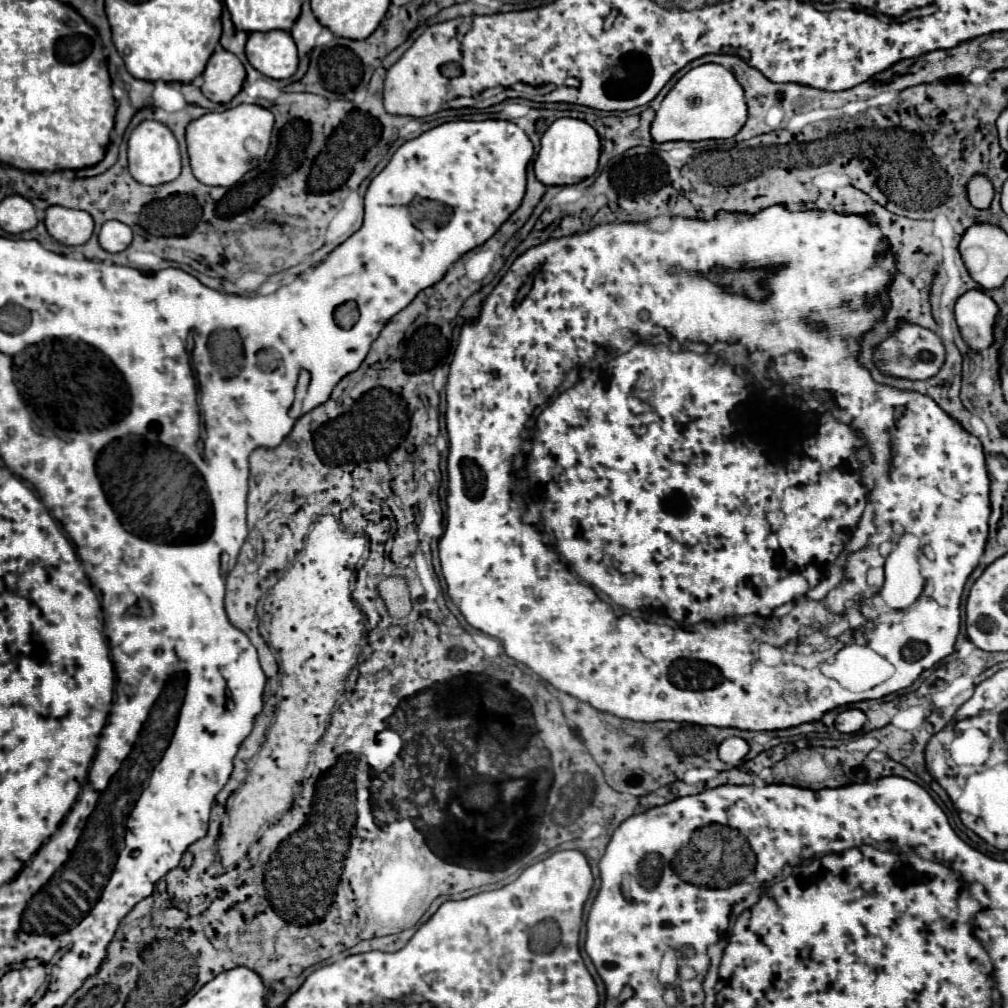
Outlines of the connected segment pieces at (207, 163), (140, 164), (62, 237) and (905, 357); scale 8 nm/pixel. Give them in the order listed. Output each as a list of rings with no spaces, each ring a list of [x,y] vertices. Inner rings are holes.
[[[237,105],[221,113],[207,113],[187,125],[187,153],[191,159],[193,175],[203,185],[231,187],[245,173],[257,169],[265,161],[271,131],[273,131],[273,113],[259,105]]]
[[[159,121],[139,123],[129,137],[129,173],[141,185],[163,185],[179,177],[181,173],[181,155],[179,145],[169,127]]]
[[[51,205],[45,211],[47,233],[63,245],[83,245],[93,235],[93,219],[87,211]]]
[[[901,321],[899,331],[895,331],[889,339],[885,339],[881,347],[875,351],[875,361],[879,363],[883,375],[907,379],[931,379],[933,375],[939,373],[939,369],[945,363],[945,347],[933,331],[921,329],[919,325],[905,325],[905,321]]]

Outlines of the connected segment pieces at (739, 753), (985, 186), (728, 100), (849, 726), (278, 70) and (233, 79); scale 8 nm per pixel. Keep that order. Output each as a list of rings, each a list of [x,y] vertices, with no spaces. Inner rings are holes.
[[[729,737],[719,745],[719,759],[731,765],[739,765],[745,759],[747,751],[749,751],[747,741],[743,741],[741,737]]]
[[[973,177],[973,181],[967,185],[967,191],[969,191],[969,201],[975,209],[989,209],[995,191],[987,177]]]
[[[705,63],[683,75],[663,99],[651,135],[657,143],[665,141],[703,141],[731,139],[747,121],[747,103],[741,85],[729,69],[717,63]]]
[[[845,709],[837,715],[835,719],[835,727],[841,731],[841,733],[857,733],[863,723],[867,721],[865,713],[859,711],[859,709]]]
[[[289,31],[251,33],[245,53],[249,63],[271,79],[287,79],[297,71],[297,47]]]
[[[217,49],[205,67],[203,79],[205,83],[201,91],[205,97],[215,103],[229,103],[241,91],[245,81],[245,67],[233,53]]]

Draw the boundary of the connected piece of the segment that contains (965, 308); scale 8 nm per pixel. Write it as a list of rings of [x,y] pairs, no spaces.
[[[979,289],[967,291],[955,305],[957,325],[971,351],[981,353],[993,345],[993,327],[997,321],[997,303]]]

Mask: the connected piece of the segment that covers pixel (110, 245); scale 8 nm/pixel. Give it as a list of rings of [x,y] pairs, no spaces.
[[[107,221],[99,231],[99,245],[109,253],[125,251],[131,239],[133,239],[131,229],[121,221]]]

